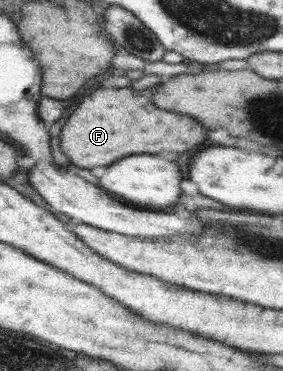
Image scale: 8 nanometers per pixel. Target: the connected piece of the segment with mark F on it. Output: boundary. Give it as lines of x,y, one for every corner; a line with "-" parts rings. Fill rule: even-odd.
103,89
101,95
101,109
103,111
111,111
117,115
99,115
99,91
95,91
95,95
89,95
83,99
83,103
79,105
79,109
69,117
67,125
63,127
63,147
67,157
83,169
91,169
97,165
113,165
117,159
127,157
127,155
137,155
137,153
159,153
159,151
171,151
171,153
181,153
187,149
199,149
205,143
205,129
191,117
185,115
177,115
171,111
163,111
163,109
155,109
151,103
151,91
144,89
137,91
131,89

